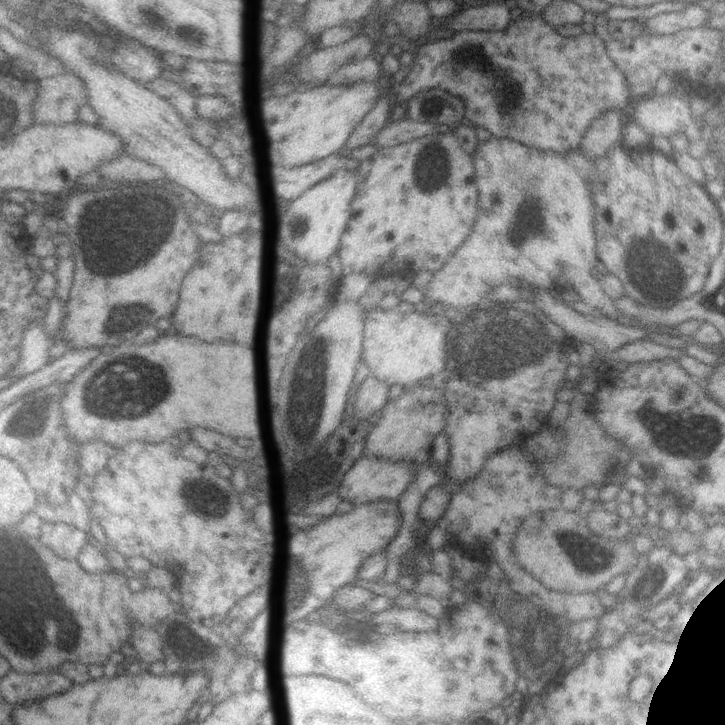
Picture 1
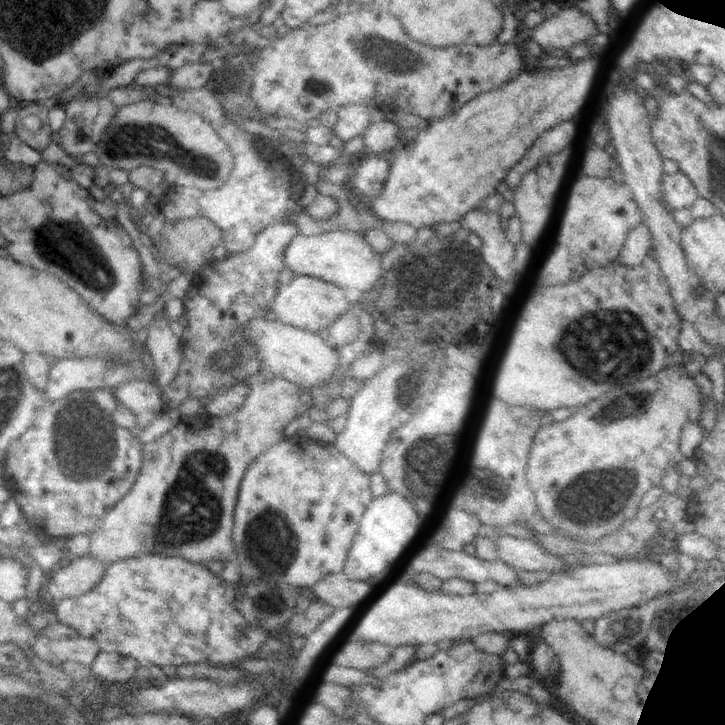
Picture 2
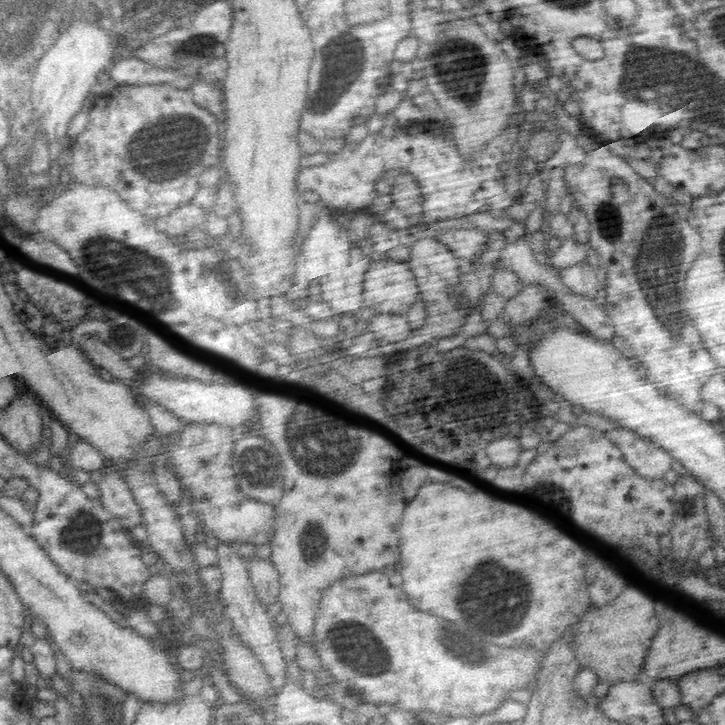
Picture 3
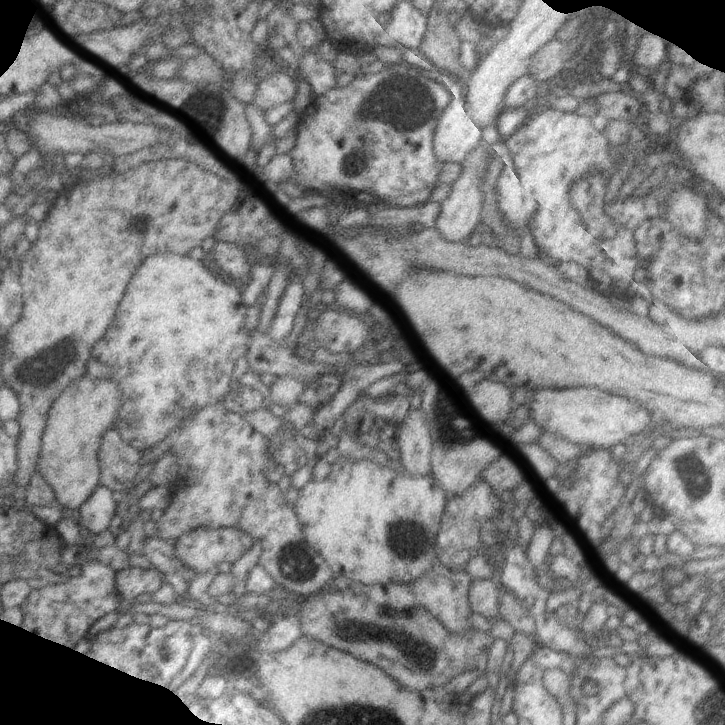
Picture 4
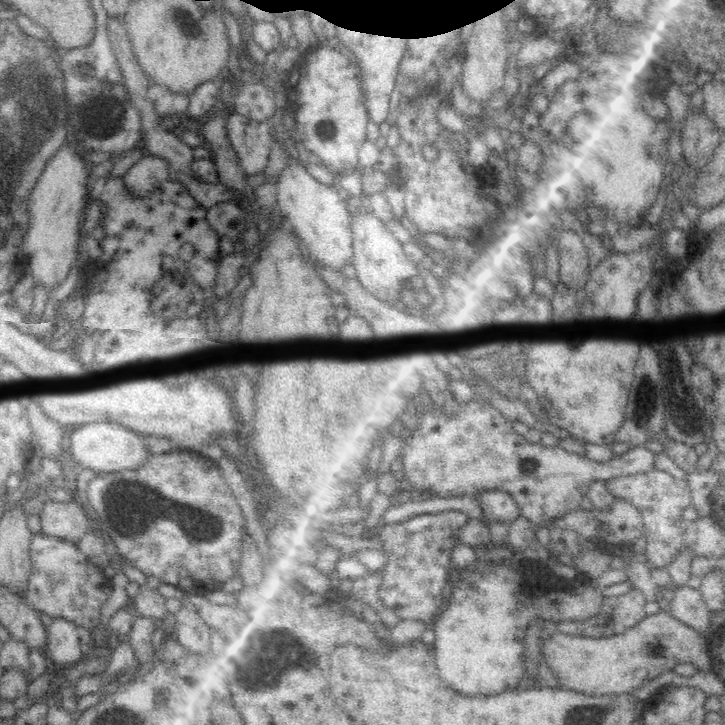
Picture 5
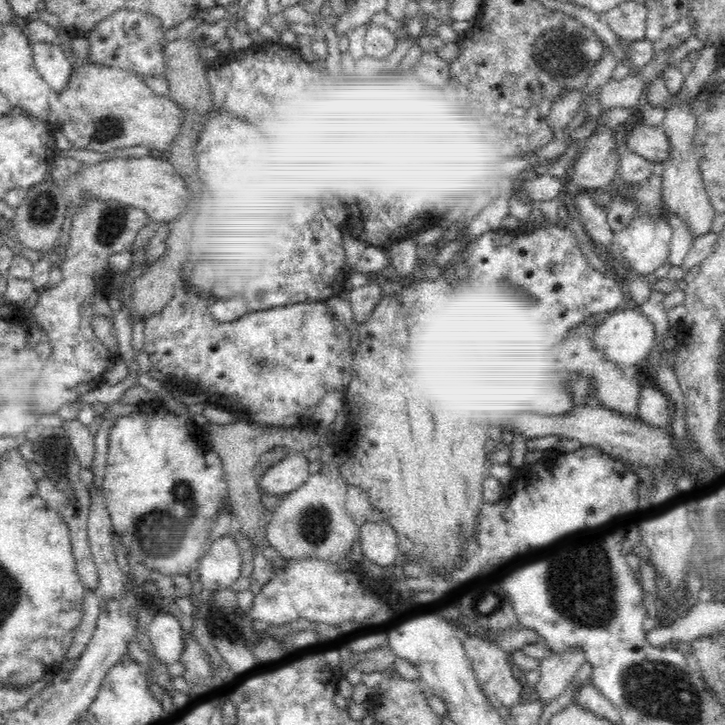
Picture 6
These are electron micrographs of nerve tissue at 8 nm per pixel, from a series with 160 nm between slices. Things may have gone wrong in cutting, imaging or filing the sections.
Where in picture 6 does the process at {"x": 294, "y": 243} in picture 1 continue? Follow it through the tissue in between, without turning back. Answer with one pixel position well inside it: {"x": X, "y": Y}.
{"x": 628, "y": 336}

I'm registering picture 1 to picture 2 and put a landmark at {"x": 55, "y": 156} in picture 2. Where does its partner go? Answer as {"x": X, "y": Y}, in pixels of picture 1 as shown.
{"x": 703, "y": 528}

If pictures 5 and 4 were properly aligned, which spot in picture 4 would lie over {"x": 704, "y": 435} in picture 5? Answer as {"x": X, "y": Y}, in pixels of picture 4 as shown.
{"x": 249, "y": 608}

